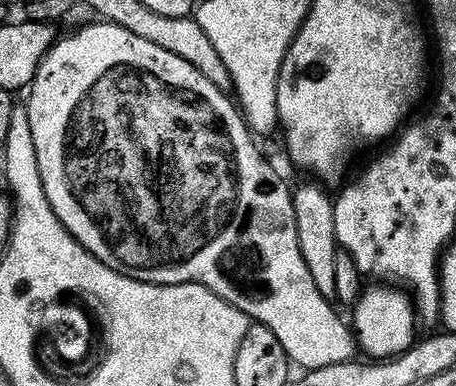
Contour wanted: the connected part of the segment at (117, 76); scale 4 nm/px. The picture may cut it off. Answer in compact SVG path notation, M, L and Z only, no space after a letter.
M101 19L95 20L95 25L86 25L83 29L78 29L75 33L70 33L67 37L59 36L55 40L54 45L47 51L42 62L38 65L38 70L34 76L34 80L28 86L28 94L30 98L24 101L26 114L28 115L28 123L32 126L32 143L36 143L36 163L40 167L40 179L44 183L44 195L48 195L48 203L52 203L52 211L56 211L56 219L60 219L60 223L64 223L67 231L74 236L82 246L87 249L100 263L104 263L108 267L112 267L112 271L120 271L124 275L128 275L137 281L147 281L153 285L202 285L205 289L211 289L217 297L222 297L230 305L235 305L241 313L246 314L251 322L259 325L266 325L268 331L272 331L272 335L276 335L276 339L280 339L280 347L284 347L284 351L290 356L291 362L295 366L302 365L303 370L315 369L316 367L328 367L332 363L344 363L351 360L356 353L355 331L349 324L342 322L342 317L337 313L339 310L324 295L320 295L320 291L316 291L316 283L312 283L312 275L308 275L308 267L304 267L304 255L300 255L300 243L296 243L296 215L292 211L292 189L282 182L282 177L262 158L262 153L258 150L256 142L250 138L250 133L246 130L248 125L247 118L243 117L239 106L233 100L226 98L227 94L223 90L216 87L216 83L212 83L208 79L204 79L204 75L200 75L200 71L196 71L196 67L192 67L192 63L188 63L184 59L180 59L180 55L172 55L172 51L164 51L164 47L156 47L156 43L148 43L148 39L140 39L140 35L132 35L132 31L128 31L124 27L114 25L110 21Z

